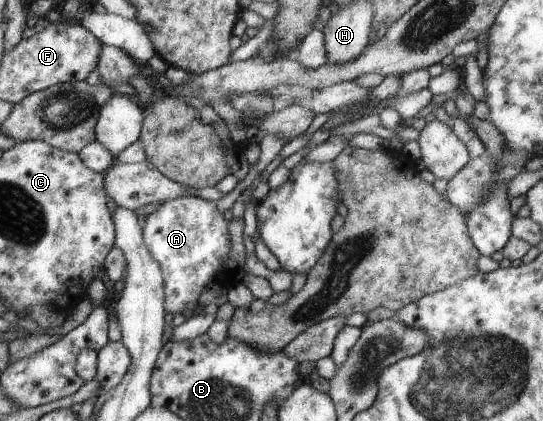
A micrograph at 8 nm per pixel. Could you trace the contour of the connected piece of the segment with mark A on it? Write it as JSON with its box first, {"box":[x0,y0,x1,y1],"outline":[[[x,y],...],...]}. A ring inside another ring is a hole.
{"box":[142,196,231,313],"outline":[[[179,196],[165,201],[157,210],[146,215],[142,223],[142,240],[147,246],[149,253],[159,264],[164,289],[164,311],[165,313],[182,313],[182,309],[189,304],[197,303],[197,296],[210,281],[229,286],[227,277],[221,263],[226,259],[227,252],[231,249],[227,223],[221,213],[215,211],[213,202],[205,201],[191,196]]]}

